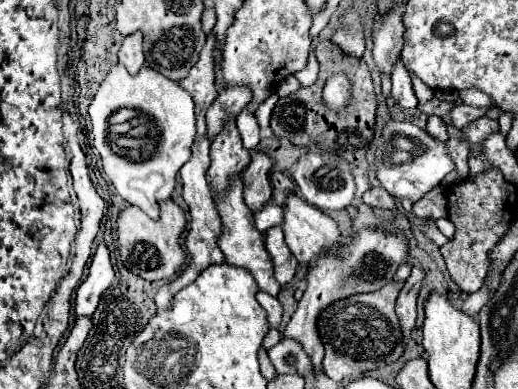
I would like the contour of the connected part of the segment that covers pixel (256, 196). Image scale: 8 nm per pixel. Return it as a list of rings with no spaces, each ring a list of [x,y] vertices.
[[[255,151],[249,167],[245,167],[243,171],[245,203],[249,205],[251,211],[259,211],[267,201],[271,201],[271,183],[269,183],[271,165],[273,161],[265,151]]]

